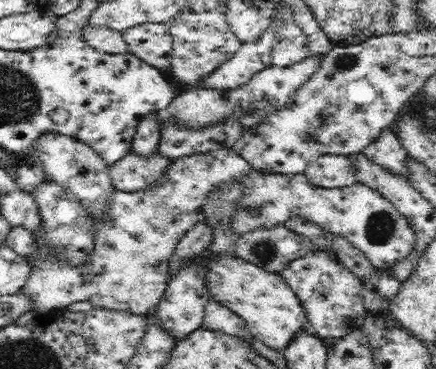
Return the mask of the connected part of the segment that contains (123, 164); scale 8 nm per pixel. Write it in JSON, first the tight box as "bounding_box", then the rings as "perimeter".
{"bounding_box":[110,148,175,193],"perimeter":[[[156,148],[151,153],[145,153],[145,155],[132,150],[111,165],[110,176],[112,177],[114,186],[119,191],[129,193],[147,191],[164,184],[167,172],[170,170],[171,165],[174,164],[174,161],[175,159],[172,157],[161,153],[160,148]]]}

